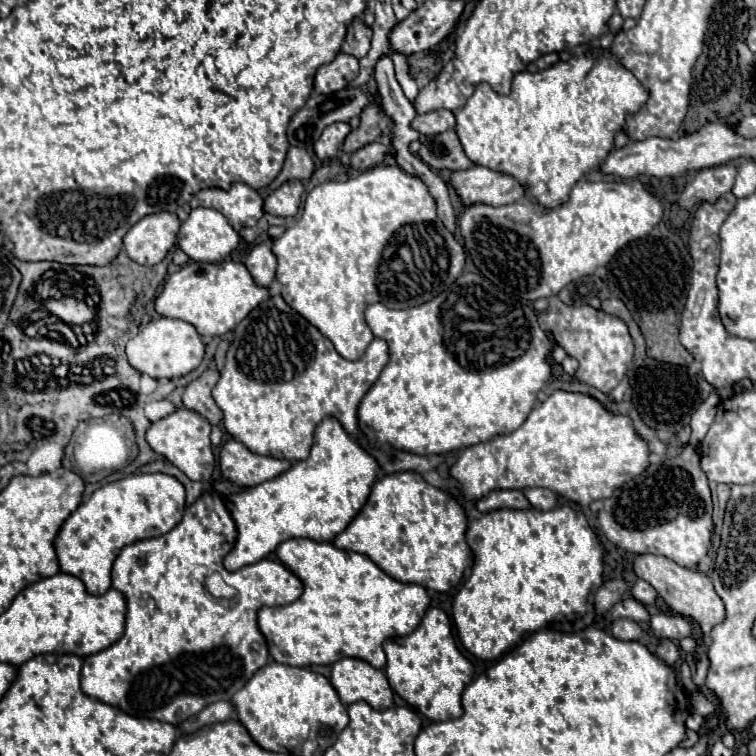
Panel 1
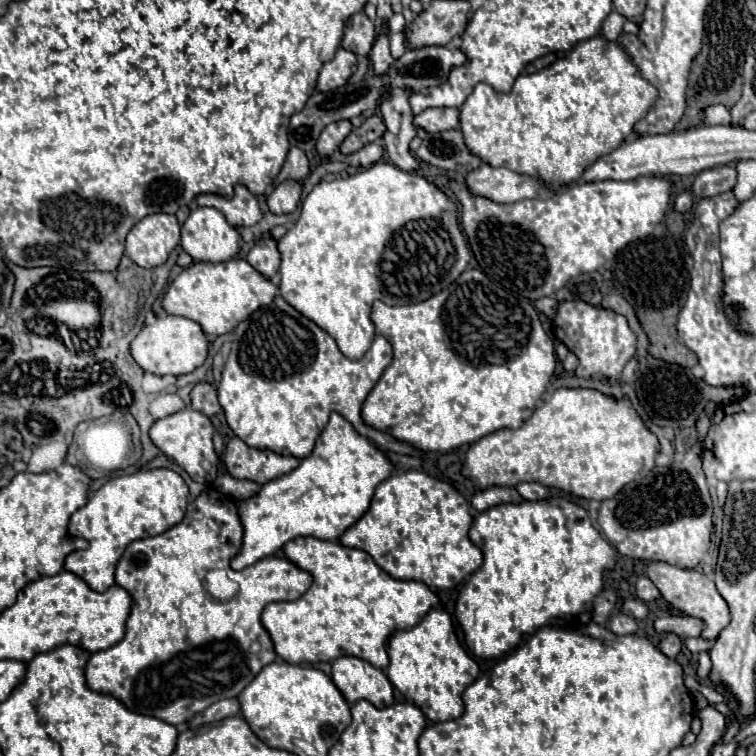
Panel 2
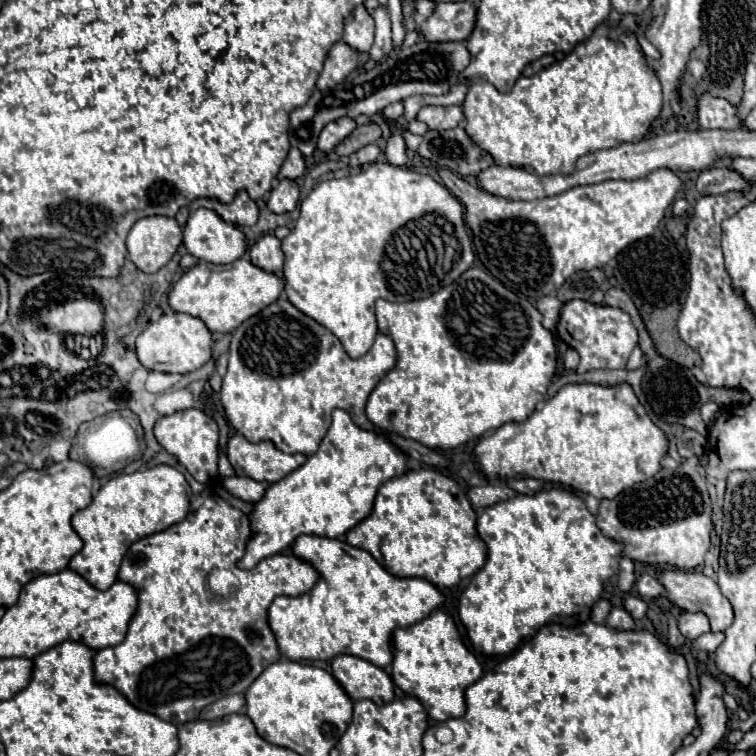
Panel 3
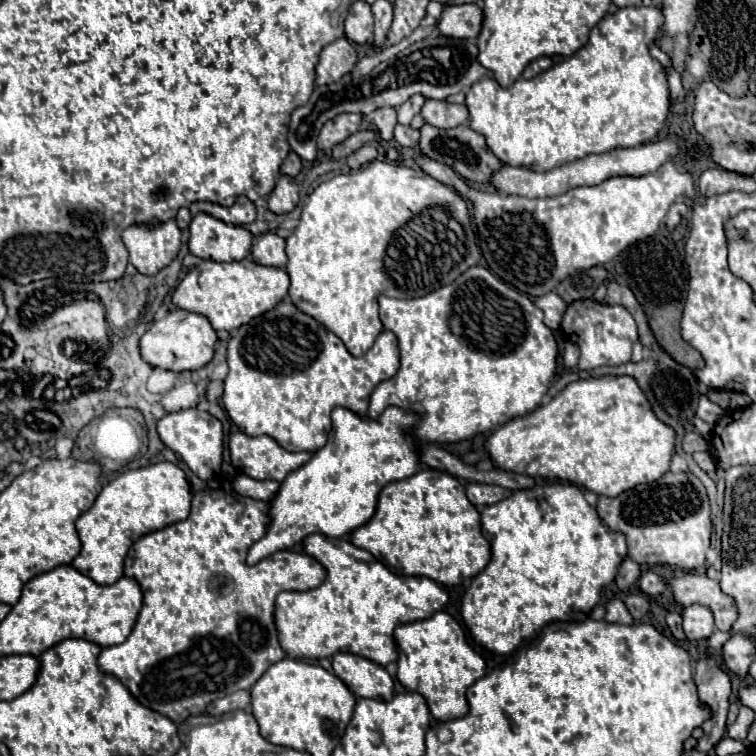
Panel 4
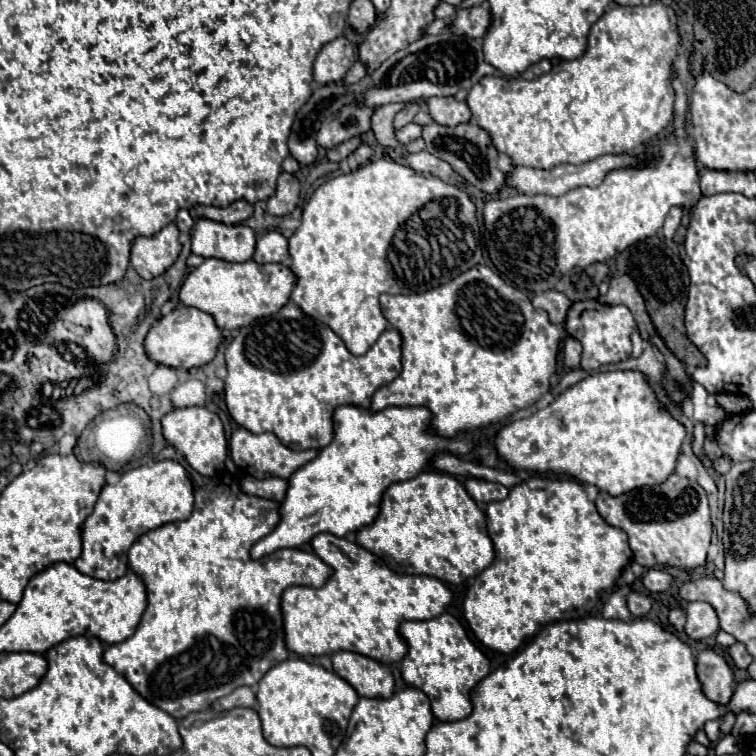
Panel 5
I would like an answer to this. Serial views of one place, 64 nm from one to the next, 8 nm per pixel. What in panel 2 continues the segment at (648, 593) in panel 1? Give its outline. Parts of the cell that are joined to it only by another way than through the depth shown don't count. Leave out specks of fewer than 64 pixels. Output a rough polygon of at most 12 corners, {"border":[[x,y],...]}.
{"border":[[640,576],[636,582],[636,596],[644,602],[660,598],[660,590]]}

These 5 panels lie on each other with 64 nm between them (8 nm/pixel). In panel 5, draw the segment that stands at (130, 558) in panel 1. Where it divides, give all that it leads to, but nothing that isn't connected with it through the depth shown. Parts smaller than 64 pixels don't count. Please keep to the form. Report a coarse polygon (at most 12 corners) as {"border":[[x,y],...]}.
{"border":[[232,478],[142,534],[148,592],[104,662],[176,720],[288,658],[310,550],[250,548],[280,504]]}

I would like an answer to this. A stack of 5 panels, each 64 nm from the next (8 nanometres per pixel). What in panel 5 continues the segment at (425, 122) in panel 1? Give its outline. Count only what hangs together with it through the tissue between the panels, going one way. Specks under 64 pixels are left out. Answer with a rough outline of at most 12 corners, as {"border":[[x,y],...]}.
{"border":[[434,96],[428,112],[442,126],[472,118],[466,102]]}

